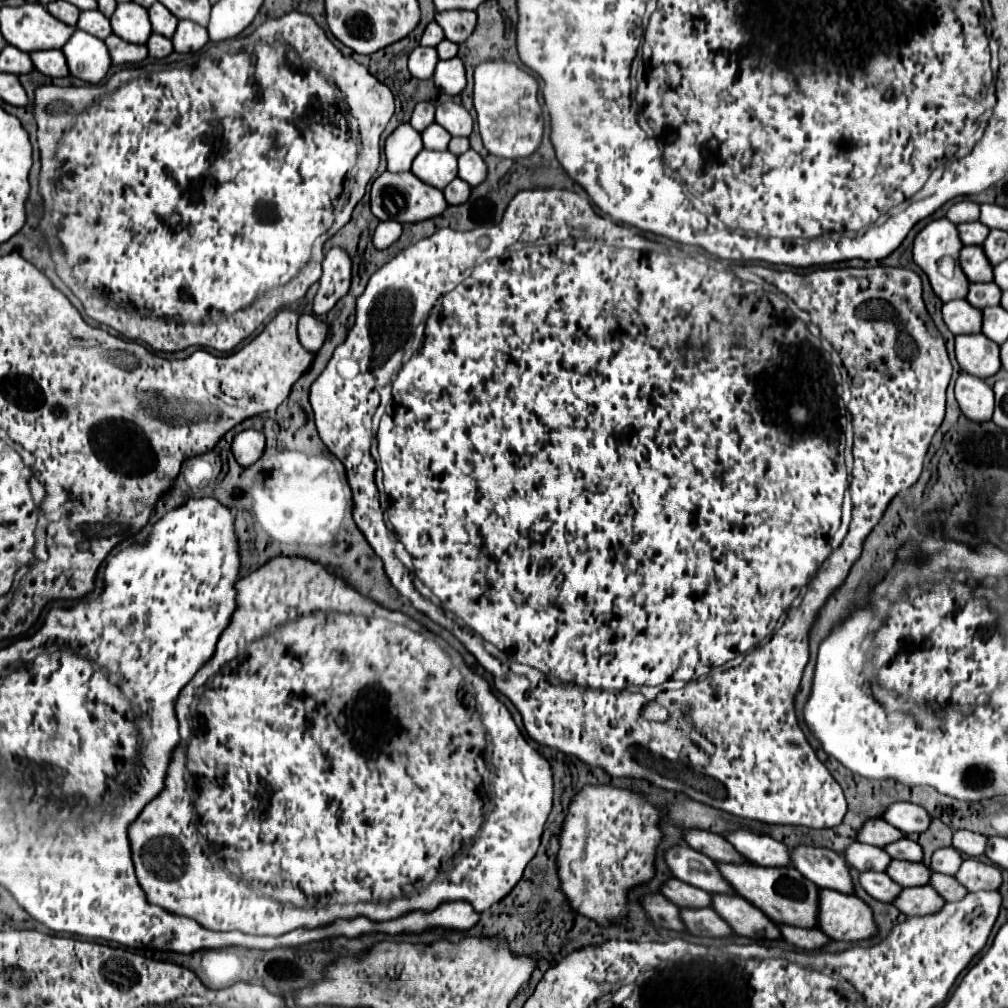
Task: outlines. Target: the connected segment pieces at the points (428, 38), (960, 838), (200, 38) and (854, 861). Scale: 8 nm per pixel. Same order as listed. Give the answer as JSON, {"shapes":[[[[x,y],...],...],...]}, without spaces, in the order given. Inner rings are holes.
{"shapes":[[[[432,21],[432,23],[428,23],[428,27],[426,27],[424,35],[422,35],[420,45],[430,45],[430,47],[436,47],[442,39],[444,39],[444,31],[440,29],[440,25],[438,25],[436,21]]],[[[954,831],[952,835],[952,847],[964,855],[976,857],[984,853],[986,847],[986,837],[974,831]]],[[[180,21],[176,27],[176,33],[172,35],[174,51],[178,53],[198,51],[204,47],[206,41],[208,41],[208,31],[192,21]]],[[[850,843],[844,849],[844,861],[848,867],[854,867],[858,871],[886,871],[886,865],[890,863],[890,855],[880,849],[866,843]]]]}

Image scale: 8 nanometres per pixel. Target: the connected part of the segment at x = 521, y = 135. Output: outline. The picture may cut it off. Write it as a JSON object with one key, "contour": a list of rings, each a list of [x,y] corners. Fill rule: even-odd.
{"contour":[[[504,57],[480,63],[474,69],[473,77],[473,105],[488,153],[504,159],[518,159],[538,151],[544,135],[544,117],[538,103],[538,81],[516,63],[504,63]]]}

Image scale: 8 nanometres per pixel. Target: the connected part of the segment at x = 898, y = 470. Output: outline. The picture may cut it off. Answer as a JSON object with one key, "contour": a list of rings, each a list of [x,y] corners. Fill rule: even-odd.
{"contour":[[[534,189],[534,191],[520,191],[520,193],[516,193],[516,195],[514,195],[514,199],[512,199],[512,201],[510,201],[510,203],[508,203],[508,207],[506,207],[506,211],[504,211],[504,215],[502,215],[502,221],[500,221],[500,223],[498,223],[498,225],[494,225],[494,227],[476,227],[476,229],[472,229],[472,231],[454,231],[454,229],[438,229],[438,231],[436,231],[436,233],[434,233],[434,235],[430,235],[430,237],[426,237],[426,239],[420,239],[420,241],[418,241],[418,243],[414,243],[414,245],[410,245],[410,247],[408,247],[408,249],[404,249],[404,251],[400,251],[400,253],[398,253],[398,255],[396,255],[396,257],[394,257],[394,259],[390,259],[390,261],[388,261],[388,263],[386,263],[386,265],[382,265],[382,267],[380,267],[380,269],[378,269],[378,271],[376,271],[376,273],[374,273],[374,275],[372,275],[372,277],[370,277],[370,281],[368,281],[368,285],[366,285],[366,289],[364,289],[364,293],[362,293],[362,295],[360,295],[360,297],[358,297],[358,301],[356,301],[356,323],[354,323],[354,327],[352,327],[352,329],[350,329],[350,331],[348,331],[348,337],[346,337],[346,341],[344,341],[344,343],[342,343],[342,345],[338,345],[338,347],[336,347],[336,351],[334,351],[334,355],[332,355],[332,359],[330,359],[330,361],[328,361],[328,365],[326,365],[326,369],[324,369],[324,371],[322,371],[322,373],[320,373],[320,377],[318,377],[318,379],[316,379],[316,381],[314,381],[314,383],[312,383],[312,387],[310,387],[310,403],[312,403],[312,409],[313,409],[313,413],[314,413],[314,417],[316,417],[316,427],[318,427],[318,433],[320,433],[320,439],[322,439],[322,441],[324,441],[324,445],[326,445],[326,447],[328,447],[328,449],[330,449],[330,451],[332,451],[332,453],[334,453],[334,455],[336,455],[336,457],[338,457],[338,459],[340,459],[340,461],[342,461],[342,463],[344,463],[344,467],[346,467],[346,475],[348,475],[348,483],[350,483],[350,487],[352,487],[352,493],[354,493],[354,521],[356,521],[356,525],[358,525],[358,529],[360,529],[360,531],[362,531],[362,533],[364,533],[364,537],[366,537],[366,539],[368,539],[368,543],[370,543],[370,545],[372,545],[372,549],[374,549],[374,553],[376,553],[376,555],[378,555],[378,557],[380,557],[380,559],[382,559],[382,563],[384,563],[384,571],[386,571],[386,575],[388,575],[388,579],[390,579],[390,583],[392,583],[392,585],[394,585],[394,587],[396,587],[396,589],[398,589],[398,593],[400,593],[400,595],[402,595],[402,597],[406,597],[406,599],[408,599],[408,601],[410,601],[410,603],[412,603],[412,605],[414,605],[414,607],[416,607],[416,609],[418,609],[418,611],[422,611],[422,613],[424,613],[424,615],[428,615],[428,617],[430,617],[430,619],[432,619],[432,621],[434,621],[434,623],[438,623],[438,625],[442,625],[442,627],[444,627],[444,629],[448,629],[448,631],[450,631],[450,633],[452,633],[452,635],[454,635],[454,637],[456,637],[456,639],[458,639],[458,641],[460,641],[460,643],[462,643],[462,645],[464,645],[464,647],[466,647],[466,649],[468,649],[468,651],[470,651],[470,653],[472,653],[472,655],[474,655],[474,657],[476,657],[476,661],[478,661],[478,663],[480,663],[480,665],[482,665],[482,667],[484,667],[484,669],[486,669],[486,671],[488,671],[488,673],[492,673],[492,677],[494,677],[494,687],[496,687],[496,689],[498,689],[498,691],[500,691],[500,693],[502,693],[502,695],[506,695],[506,697],[508,697],[508,699],[510,699],[510,701],[512,701],[512,703],[514,703],[514,707],[516,707],[516,709],[518,709],[518,713],[520,713],[520,715],[522,715],[522,721],[524,721],[524,729],[526,729],[526,733],[528,733],[528,735],[530,735],[530,739],[534,739],[534,741],[536,741],[536,743],[540,743],[540,745],[546,745],[546,747],[554,747],[554,749],[558,749],[558,751],[562,751],[562,753],[566,753],[566,755],[574,755],[574,757],[578,757],[578,759],[580,759],[580,761],[584,761],[584,763],[588,763],[588,765],[592,765],[592,767],[600,767],[600,769],[604,769],[604,771],[606,771],[606,773],[608,773],[608,775],[612,775],[612,777],[628,777],[628,779],[644,779],[644,781],[648,781],[648,783],[652,783],[652,785],[656,785],[656,787],[662,787],[662,789],[668,789],[668,791],[676,791],[676,793],[684,793],[684,795],[688,795],[688,797],[690,797],[690,799],[694,799],[694,801],[700,801],[700,803],[706,803],[706,805],[710,805],[710,807],[714,807],[714,809],[720,809],[720,811],[726,811],[726,813],[732,813],[732,815],[736,815],[736,817],[742,817],[742,819],[754,819],[754,821],[762,821],[762,823],[780,823],[780,825],[806,825],[806,827],[814,827],[814,829],[822,829],[822,827],[836,827],[836,825],[838,825],[838,823],[840,823],[840,821],[842,821],[842,817],[844,817],[844,813],[846,813],[846,799],[844,799],[844,793],[842,793],[842,787],[840,787],[840,785],[838,785],[838,783],[836,783],[836,779],[834,779],[834,777],[832,777],[832,775],[830,775],[830,773],[828,773],[828,769],[826,769],[826,767],[824,767],[824,765],[822,765],[822,763],[820,763],[820,759],[818,759],[818,757],[816,757],[816,753],[814,753],[814,751],[812,751],[812,747],[810,747],[810,745],[806,745],[806,737],[804,737],[804,733],[802,733],[802,729],[800,729],[800,727],[798,727],[798,719],[796,719],[796,713],[794,713],[794,695],[796,695],[796,691],[798,691],[798,685],[800,685],[800,679],[802,679],[802,671],[804,671],[804,667],[806,667],[806,663],[808,663],[808,637],[806,637],[806,635],[808,635],[808,627],[810,627],[810,625],[813,625],[813,624],[814,624],[814,621],[815,621],[815,620],[816,620],[816,615],[817,615],[817,613],[818,613],[818,611],[819,611],[819,610],[820,610],[820,609],[821,609],[821,608],[822,608],[822,605],[824,605],[824,601],[826,601],[826,599],[828,599],[828,595],[830,595],[830,593],[832,593],[832,591],[834,591],[834,589],[836,589],[836,587],[840,587],[840,585],[842,585],[842,581],[844,581],[844,579],[846,579],[846,575],[848,575],[848,571],[850,571],[850,567],[852,567],[852,563],[854,563],[854,559],[856,559],[856,557],[860,557],[860,551],[862,551],[862,541],[864,541],[864,539],[866,539],[866,535],[868,535],[868,533],[870,533],[870,531],[872,531],[872,529],[874,529],[874,525],[876,525],[876,523],[878,523],[878,519],[880,519],[880,517],[882,517],[882,515],[884,515],[884,509],[886,509],[886,507],[888,507],[888,503],[890,503],[890,501],[892,501],[892,497],[894,497],[894,495],[898,495],[898,493],[900,493],[900,491],[904,491],[904,489],[908,489],[908,487],[912,487],[912,485],[914,485],[914,483],[916,483],[916,481],[918,481],[918,477],[920,477],[920,473],[922,473],[922,463],[924,463],[924,457],[926,457],[926,451],[928,451],[928,445],[930,445],[930,441],[932,441],[932,437],[934,437],[934,433],[936,433],[936,429],[938,429],[938,427],[940,427],[940,423],[942,423],[942,419],[944,419],[944,409],[946,409],[946,387],[948,387],[948,381],[950,381],[950,377],[952,377],[952,365],[950,365],[950,359],[948,359],[948,353],[946,353],[946,347],[944,347],[944,341],[942,341],[942,337],[940,337],[940,333],[938,333],[938,331],[928,331],[928,329],[926,329],[926,323],[924,323],[924,319],[926,319],[926,317],[928,317],[928,313],[926,313],[926,307],[924,307],[924,301],[922,301],[922,281],[920,281],[920,277],[918,277],[918,273],[914,273],[914,271],[912,271],[912,269],[904,269],[904,267],[887,267],[887,266],[884,266],[884,265],[878,265],[878,266],[876,266],[876,267],[870,267],[870,269],[854,269],[854,267],[844,267],[844,269],[816,269],[816,271],[812,271],[812,273],[808,273],[808,275],[798,275],[798,273],[796,273],[796,272],[795,272],[795,270],[784,270],[784,271],[776,271],[776,269],[772,269],[772,268],[770,268],[770,267],[768,267],[768,275],[772,275],[772,283],[770,283],[770,281],[766,281],[766,279],[764,279],[764,277],[760,277],[760,275],[756,275],[756,271],[760,271],[760,267],[767,267],[767,266],[762,266],[762,265],[758,265],[758,264],[739,264],[739,263],[735,263],[735,264],[734,264],[734,263],[733,263],[733,262],[730,262],[730,264],[729,264],[729,266],[728,266],[728,264],[727,264],[727,263],[726,263],[726,262],[725,262],[725,261],[722,261],[722,260],[719,260],[719,259],[709,259],[709,254],[708,254],[708,253],[707,253],[707,252],[706,252],[706,251],[705,251],[705,250],[704,250],[704,249],[703,249],[703,248],[701,248],[701,247],[698,247],[698,246],[685,246],[685,245],[684,245],[684,246],[683,246],[683,245],[679,245],[679,244],[677,244],[677,243],[675,243],[675,242],[673,242],[673,248],[669,248],[669,247],[668,247],[668,246],[667,246],[667,245],[666,245],[666,243],[665,243],[665,244],[664,244],[664,242],[662,242],[662,241],[658,241],[658,242],[657,242],[657,241],[654,241],[654,240],[650,240],[650,239],[647,239],[647,238],[645,238],[645,237],[644,237],[644,236],[641,236],[641,235],[639,235],[639,234],[635,234],[635,235],[633,235],[633,234],[632,234],[632,230],[631,230],[631,229],[630,229],[630,228],[629,228],[629,227],[628,227],[628,226],[625,226],[625,225],[623,225],[623,224],[621,224],[621,225],[620,225],[620,224],[617,224],[617,223],[616,223],[616,224],[615,224],[615,223],[613,223],[613,224],[612,224],[612,223],[611,223],[611,221],[610,221],[610,224],[609,224],[609,222],[608,222],[608,221],[607,221],[607,220],[605,220],[605,218],[603,218],[603,217],[600,217],[600,215],[596,215],[596,213],[595,213],[595,210],[594,210],[594,209],[592,209],[592,204],[591,204],[591,202],[590,202],[590,200],[589,200],[589,198],[588,198],[588,196],[587,196],[587,195],[585,195],[585,194],[584,194],[584,195],[578,195],[578,193],[574,193],[574,191],[564,191],[564,189]],[[512,245],[518,245],[518,247],[516,247],[516,249],[514,249],[514,251],[508,251],[508,253],[502,253],[502,251],[504,251],[504,249],[506,249],[506,247],[512,247]],[[450,277],[457,277],[457,285],[456,285],[456,287],[454,287],[454,291],[450,291],[450,293],[446,293],[446,295],[442,295],[442,293],[444,293],[444,283],[446,283],[446,281],[448,281],[448,279],[450,279]],[[440,297],[442,297],[442,301],[440,301],[440,309],[438,309],[438,311],[436,311],[436,313],[432,313],[432,315],[430,315],[430,311],[432,311],[432,307],[434,307],[434,303],[436,303],[436,301],[438,301],[438,299],[440,299]],[[787,300],[792,300],[792,301],[794,301],[794,303],[796,303],[796,305],[798,305],[798,307],[800,307],[800,309],[804,309],[804,311],[808,311],[808,313],[810,313],[810,317],[812,317],[812,323],[814,323],[814,325],[816,325],[816,327],[818,327],[818,329],[820,329],[820,333],[822,333],[822,337],[826,337],[826,339],[828,339],[828,341],[830,341],[830,343],[832,343],[832,347],[836,347],[836,349],[838,349],[838,353],[840,353],[840,355],[842,355],[842,361],[844,361],[844,367],[846,367],[846,371],[848,371],[848,373],[850,373],[850,379],[852,379],[852,385],[850,385],[850,391],[852,391],[852,399],[850,399],[850,403],[848,403],[848,405],[847,405],[847,410],[848,410],[848,412],[849,412],[849,414],[850,414],[850,415],[851,415],[851,416],[852,416],[852,427],[854,427],[854,469],[852,469],[852,478],[851,478],[851,480],[850,480],[850,482],[849,482],[849,481],[848,481],[848,479],[846,479],[846,465],[844,465],[844,433],[842,433],[842,427],[840,427],[840,413],[842,413],[842,409],[844,409],[844,403],[842,403],[842,397],[840,397],[840,395],[842,395],[842,383],[840,383],[840,373],[838,373],[838,367],[836,367],[836,365],[834,365],[834,363],[832,363],[832,361],[828,361],[828,357],[826,357],[826,355],[824,355],[824,351],[822,351],[822,347],[820,347],[820,339],[818,339],[818,337],[814,337],[814,335],[812,335],[812,333],[810,333],[810,331],[808,331],[808,327],[806,327],[806,325],[802,325],[802,321],[800,321],[800,319],[798,319],[798,317],[794,317],[794,313],[792,313],[792,311],[790,311],[790,307],[788,307],[788,303],[787,303]],[[422,321],[426,321],[426,331],[424,331],[424,341],[422,341],[422,345],[420,345],[420,349],[418,349],[418,351],[416,351],[416,353],[414,353],[414,355],[412,355],[412,357],[410,357],[410,361],[408,361],[408,363],[404,363],[404,365],[403,365],[403,353],[404,353],[404,345],[406,345],[406,341],[408,341],[408,339],[410,339],[410,335],[412,335],[412,333],[414,333],[414,329],[416,329],[416,327],[418,327],[418,325],[420,325],[420,323],[422,323]],[[400,395],[408,395],[408,419],[404,419],[404,415],[400,415]],[[768,463],[772,463],[772,465],[774,465],[774,469],[776,469],[776,483],[780,483],[780,487],[782,487],[782,489],[784,489],[784,495],[778,495],[778,499],[776,499],[776,495],[774,495],[774,493],[776,493],[776,491],[772,491],[772,483],[768,483]],[[377,469],[381,469],[381,470],[382,470],[382,471],[384,471],[384,491],[386,491],[386,495],[388,495],[388,512],[387,512],[387,507],[386,507],[386,509],[381,509],[381,504],[380,504],[380,501],[378,501],[378,488],[377,488],[377,486],[376,486],[376,483],[375,483],[375,472],[376,472],[376,470],[377,470]],[[848,485],[849,485],[849,491],[850,491],[850,493],[852,493],[852,505],[854,505],[854,511],[852,511],[852,523],[850,523],[850,531],[848,531],[848,535],[846,535],[846,539],[844,539],[844,541],[842,541],[842,545],[840,545],[840,547],[838,547],[838,549],[836,549],[836,551],[832,551],[832,547],[830,547],[830,539],[832,539],[832,535],[834,535],[834,533],[836,533],[836,529],[838,529],[838,527],[840,527],[840,517],[842,517],[842,504],[843,504],[843,498],[844,498],[844,491],[846,491],[846,487],[848,487]],[[804,585],[808,585],[808,587],[806,587],[806,593],[804,593],[804,597],[802,597],[802,601],[800,601],[800,605],[798,605],[798,607],[790,607],[790,603],[792,603],[792,601],[794,601],[794,599],[796,599],[796,597],[798,597],[798,593],[800,593],[800,589],[802,589],[802,587],[804,587]],[[423,596],[424,596],[424,597],[426,597],[426,598],[431,598],[431,596],[434,596],[434,597],[438,597],[438,599],[440,599],[440,603],[442,603],[442,607],[438,607],[438,605],[432,605],[432,601],[428,601],[428,599],[426,599],[426,598],[424,598],[424,597],[423,597]],[[784,611],[788,611],[788,617],[786,617],[786,621],[784,621],[784,623],[782,623],[782,627],[781,627],[781,628],[780,628],[780,629],[778,629],[778,630],[777,630],[777,631],[774,631],[774,627],[776,627],[776,623],[778,623],[778,619],[780,619],[780,613],[784,613]],[[772,631],[774,631],[774,635],[772,635],[772,639],[770,639],[770,641],[768,641],[768,643],[766,643],[766,645],[764,645],[764,647],[758,647],[758,649],[754,649],[754,647],[756,647],[756,645],[758,645],[758,643],[760,643],[760,641],[762,641],[762,639],[764,639],[764,637],[768,637],[768,635],[770,635],[770,633],[772,633]],[[484,641],[488,641],[488,643],[492,643],[492,645],[494,645],[494,647],[496,647],[496,649],[498,649],[498,651],[502,651],[502,653],[504,653],[504,655],[506,655],[506,657],[508,657],[508,659],[512,659],[512,661],[516,661],[516,663],[524,663],[524,665],[530,665],[530,667],[534,667],[534,669],[538,669],[538,671],[542,671],[542,673],[544,673],[544,675],[546,675],[546,681],[540,681],[540,683],[538,683],[538,685],[536,685],[536,689],[532,689],[532,691],[530,691],[530,681],[528,681],[528,679],[514,679],[514,673],[512,673],[512,671],[510,671],[510,667],[508,667],[508,663],[506,663],[506,661],[500,661],[500,659],[498,659],[498,657],[494,657],[494,655],[490,655],[490,651],[486,651],[486,647],[484,647]],[[748,645],[750,645],[750,655],[746,655],[746,657],[744,657],[744,661],[742,661],[742,663],[740,663],[740,665],[738,665],[738,666],[737,666],[737,667],[734,667],[734,668],[732,668],[732,665],[728,665],[728,663],[730,663],[730,661],[736,661],[736,659],[738,659],[738,657],[742,657],[742,653],[748,653]],[[708,673],[712,673],[712,675],[710,675],[710,677],[708,677],[708,679],[706,679],[706,683],[708,683],[708,689],[704,689],[704,693],[706,693],[706,703],[704,703],[704,709],[700,709],[700,707],[698,707],[698,697],[700,697],[700,699],[702,699],[702,695],[698,695],[698,693],[696,693],[696,707],[694,707],[694,705],[690,705],[690,709],[692,709],[692,713],[690,713],[690,715],[684,715],[684,721],[686,721],[686,723],[684,723],[684,725],[686,725],[686,727],[688,727],[688,731],[692,731],[692,729],[698,729],[698,727],[700,727],[700,733],[704,733],[704,735],[706,735],[706,737],[708,737],[708,739],[710,739],[710,741],[712,741],[712,739],[714,739],[714,741],[712,741],[712,743],[714,743],[714,747],[716,747],[716,749],[714,749],[714,751],[712,751],[712,753],[706,753],[706,751],[702,751],[702,749],[700,749],[700,747],[698,747],[698,745],[696,745],[696,743],[692,743],[692,739],[690,739],[690,737],[688,737],[688,735],[684,735],[684,733],[682,733],[682,731],[680,731],[680,727],[672,727],[672,725],[670,725],[670,723],[668,723],[668,721],[666,721],[666,722],[658,722],[658,721],[648,721],[648,720],[646,720],[646,719],[642,719],[642,715],[640,715],[640,713],[642,713],[642,705],[644,705],[644,703],[646,703],[646,699],[645,699],[645,697],[644,697],[644,696],[643,696],[643,694],[642,694],[642,693],[640,693],[640,692],[638,692],[638,691],[632,691],[632,687],[642,687],[642,685],[662,685],[662,683],[664,683],[664,681],[666,681],[666,682],[665,682],[665,683],[664,683],[664,684],[663,684],[663,689],[664,689],[664,690],[668,690],[668,691],[661,691],[661,692],[659,692],[659,693],[658,693],[658,694],[657,694],[657,696],[656,696],[656,698],[655,698],[655,699],[654,699],[654,701],[655,701],[655,702],[657,702],[657,703],[658,703],[658,704],[660,704],[660,705],[662,705],[662,706],[664,706],[664,707],[666,707],[666,708],[668,708],[668,710],[670,710],[670,719],[676,719],[676,717],[678,717],[678,715],[676,715],[676,713],[674,713],[674,702],[672,702],[672,699],[673,699],[673,698],[672,698],[672,697],[673,697],[673,693],[676,693],[676,697],[678,697],[678,699],[676,699],[676,701],[678,701],[678,703],[676,703],[676,707],[678,707],[678,713],[680,713],[680,709],[682,709],[682,707],[686,707],[686,705],[682,705],[682,703],[680,703],[680,701],[682,701],[682,699],[680,699],[680,691],[669,691],[669,690],[676,690],[676,689],[680,689],[680,688],[682,688],[682,689],[684,689],[684,687],[683,687],[683,686],[684,686],[684,685],[685,685],[685,683],[684,683],[684,682],[683,682],[683,681],[694,681],[694,679],[698,679],[698,677],[702,677],[702,675],[708,675]],[[752,769],[758,769],[758,771],[760,771],[760,777],[758,777],[758,783],[756,783],[756,775],[754,775],[754,777],[752,777],[752,775],[750,775],[750,773],[752,773]]]}

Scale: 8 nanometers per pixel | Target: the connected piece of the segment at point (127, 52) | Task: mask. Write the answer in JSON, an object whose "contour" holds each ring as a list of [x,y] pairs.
{"contour":[[[114,33],[108,35],[108,39],[104,39],[108,51],[110,51],[110,57],[112,57],[112,63],[114,65],[122,65],[122,63],[140,63],[142,59],[146,59],[148,51],[146,51],[146,45],[134,45],[134,43],[128,43],[120,37],[116,37]]]}

